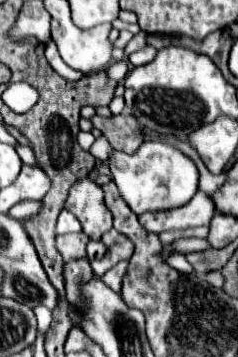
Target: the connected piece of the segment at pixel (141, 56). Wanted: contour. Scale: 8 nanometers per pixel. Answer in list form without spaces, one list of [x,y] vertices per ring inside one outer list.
[[[146,45],[146,47],[142,47],[142,49],[138,49],[138,51],[134,51],[134,53],[130,55],[130,63],[132,63],[134,67],[140,67],[140,65],[150,63],[154,57],[156,57],[156,49],[150,47],[150,45]]]

